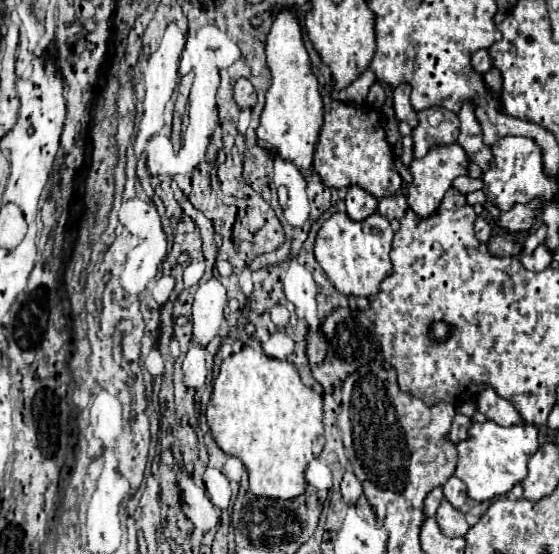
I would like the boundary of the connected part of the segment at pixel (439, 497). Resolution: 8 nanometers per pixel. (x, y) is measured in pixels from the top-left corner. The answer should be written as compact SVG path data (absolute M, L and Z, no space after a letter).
M434 488L428 498L424 500L424 514L426 516L434 516L436 514L436 508L440 506L440 502L444 500L444 494L442 494L442 488Z

